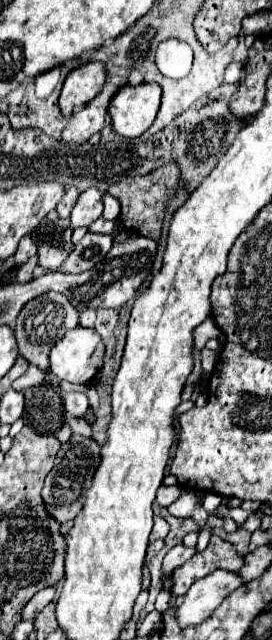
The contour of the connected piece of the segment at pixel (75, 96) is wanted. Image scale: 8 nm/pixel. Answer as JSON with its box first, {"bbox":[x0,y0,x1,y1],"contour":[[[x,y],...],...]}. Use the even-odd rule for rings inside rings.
{"bbox":[60,62,106,116],"contour":[[[90,62],[72,70],[64,82],[60,94],[60,110],[64,116],[70,116],[76,106],[88,104],[100,94],[106,82],[106,64]]]}

